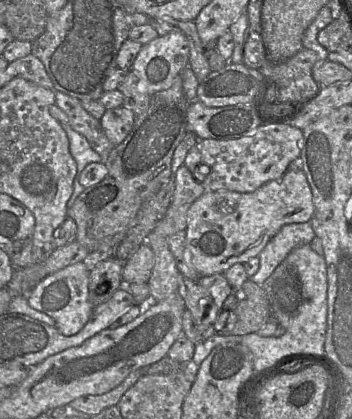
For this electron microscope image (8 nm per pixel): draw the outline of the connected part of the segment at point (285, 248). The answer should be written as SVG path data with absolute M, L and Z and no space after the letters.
M311 220L284 225L259 254L260 267L250 279L263 285L294 248L310 244L315 237Z

